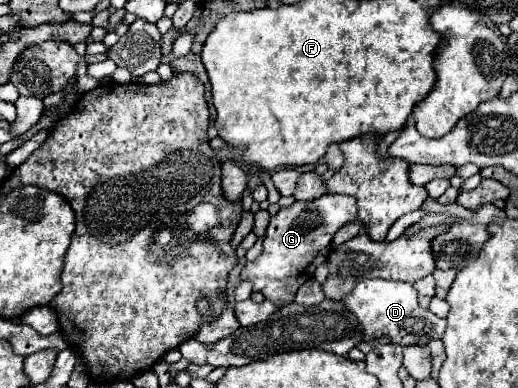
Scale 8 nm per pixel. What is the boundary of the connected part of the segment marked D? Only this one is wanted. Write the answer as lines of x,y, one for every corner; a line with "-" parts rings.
365,279
359,281
351,293
343,297
343,303
349,311
355,313
363,325
365,341
377,339
381,335
389,337
397,345
427,345
431,339
439,339
445,333
447,321
429,313
429,309
419,307
417,291
411,283
387,281
387,279

